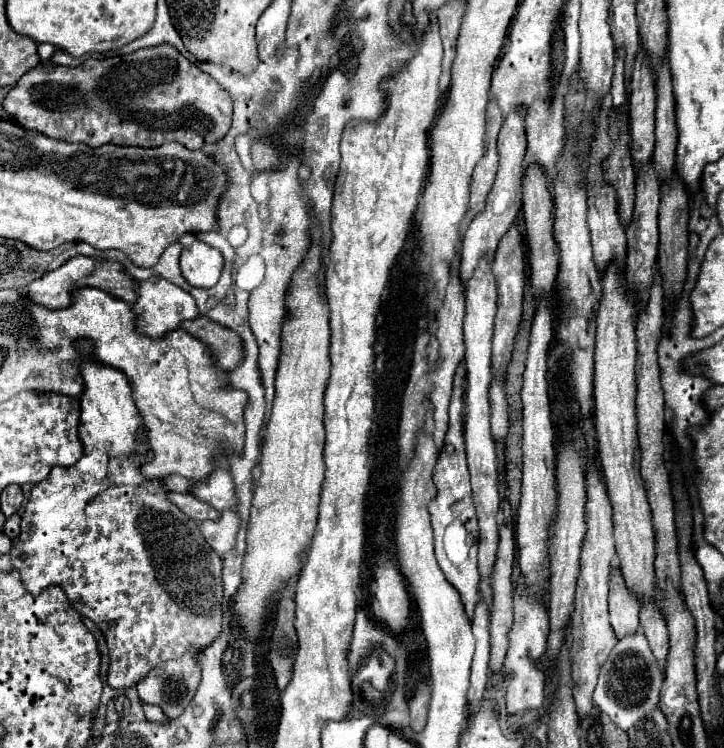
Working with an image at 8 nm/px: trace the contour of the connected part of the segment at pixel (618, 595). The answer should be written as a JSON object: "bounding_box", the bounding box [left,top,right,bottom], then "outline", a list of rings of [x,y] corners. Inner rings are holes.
{"bounding_box":[609,569,639,639],"outline":[[[619,569],[611,575],[609,621],[617,639],[623,639],[639,629],[639,601],[627,591]]]}

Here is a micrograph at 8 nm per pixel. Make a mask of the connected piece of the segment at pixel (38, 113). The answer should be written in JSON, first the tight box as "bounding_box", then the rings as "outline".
{"bounding_box":[3,45,233,151],"outline":[[[159,45],[159,47],[147,47],[147,49],[139,49],[135,53],[129,53],[129,55],[115,55],[115,57],[105,57],[105,59],[95,59],[95,57],[89,57],[85,59],[81,65],[77,67],[63,67],[63,65],[53,65],[53,63],[39,63],[39,67],[31,69],[23,79],[19,79],[19,83],[7,93],[5,101],[3,101],[3,109],[25,129],[33,129],[33,131],[39,131],[39,133],[45,133],[49,137],[55,137],[55,139],[67,139],[67,141],[83,141],[91,147],[99,147],[99,145],[105,145],[105,143],[113,143],[113,145],[123,145],[123,147],[159,147],[167,141],[177,141],[181,145],[185,145],[187,149],[195,151],[195,149],[203,149],[205,145],[213,145],[217,143],[219,139],[223,139],[223,135],[227,135],[229,127],[231,127],[231,109],[233,109],[233,103],[231,103],[231,97],[217,85],[217,81],[203,73],[195,63],[191,63],[189,59],[185,59],[173,45]]]}

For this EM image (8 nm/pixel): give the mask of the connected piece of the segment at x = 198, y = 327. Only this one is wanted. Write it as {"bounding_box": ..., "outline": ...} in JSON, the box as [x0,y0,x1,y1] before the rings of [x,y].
{"bounding_box":[183,317,243,371],"outline":[[[197,317],[193,321],[185,321],[183,329],[203,343],[209,343],[209,349],[213,351],[215,363],[223,371],[231,371],[241,365],[243,361],[243,339],[231,331],[229,327],[223,327],[209,317]]]}

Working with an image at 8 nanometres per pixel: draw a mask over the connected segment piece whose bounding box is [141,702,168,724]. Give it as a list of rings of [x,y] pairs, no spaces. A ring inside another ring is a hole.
[[[141,702],[141,704],[147,720],[156,722],[158,724],[164,724],[167,722],[167,716],[163,713],[162,709],[158,705],[147,705],[143,702]]]

